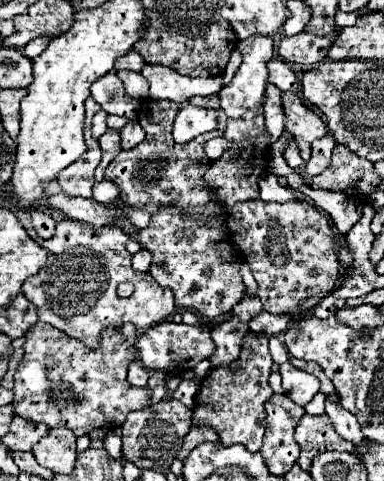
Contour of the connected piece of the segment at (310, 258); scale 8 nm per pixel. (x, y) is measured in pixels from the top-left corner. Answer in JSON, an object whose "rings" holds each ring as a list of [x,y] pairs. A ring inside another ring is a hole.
{"rings":[[[253,199],[236,203],[231,213],[228,214],[226,225],[231,233],[231,241],[239,247],[245,263],[249,265],[257,285],[259,285],[259,299],[263,303],[263,309],[275,315],[283,313],[297,313],[299,317],[299,305],[301,301],[327,293],[335,287],[337,275],[341,271],[341,263],[337,259],[337,245],[335,245],[335,231],[329,223],[329,217],[321,213],[313,203],[309,201],[289,201],[289,203],[263,202],[261,199]],[[317,269],[317,275],[311,277],[309,273]]]}

